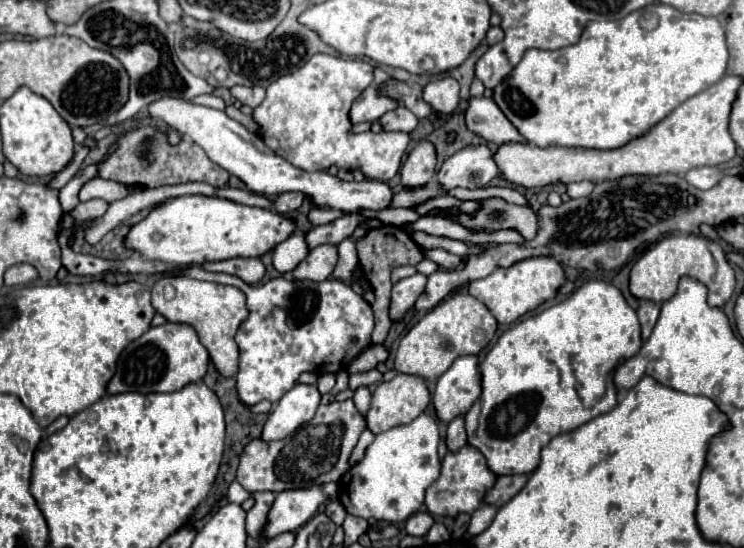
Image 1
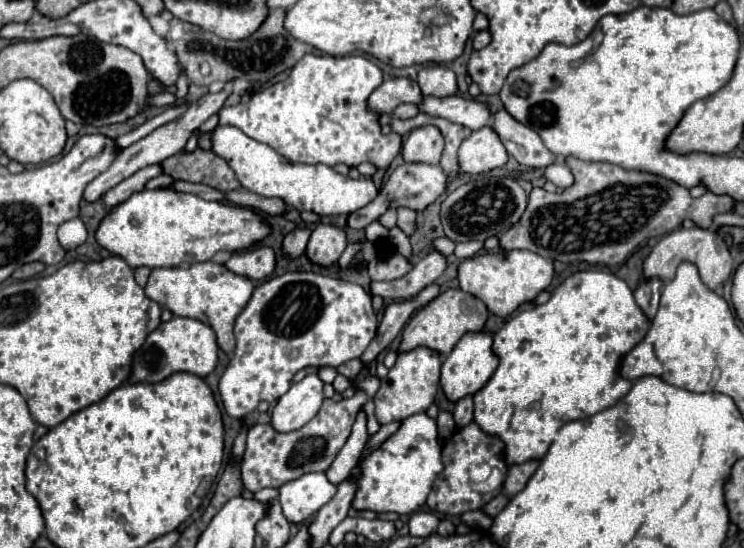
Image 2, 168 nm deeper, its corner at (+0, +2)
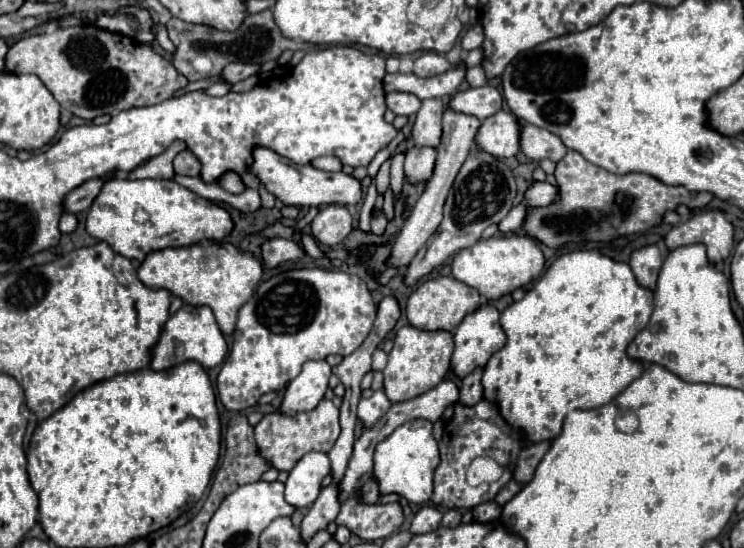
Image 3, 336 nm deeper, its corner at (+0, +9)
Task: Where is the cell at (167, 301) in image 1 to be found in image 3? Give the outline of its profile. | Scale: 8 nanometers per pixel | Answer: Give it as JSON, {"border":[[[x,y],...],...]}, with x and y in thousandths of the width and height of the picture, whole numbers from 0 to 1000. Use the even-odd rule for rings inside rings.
{"border":[[[286,442],[203,460],[184,493],[184,504],[198,526],[222,526],[257,558],[281,558],[297,606],[313,609],[319,569],[343,533],[343,522],[353,504],[353,489],[351,478],[337,464],[329,464],[310,445]]]}

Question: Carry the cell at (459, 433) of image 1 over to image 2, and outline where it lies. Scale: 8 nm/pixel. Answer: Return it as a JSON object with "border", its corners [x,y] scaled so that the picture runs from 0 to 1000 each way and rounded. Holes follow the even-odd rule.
{"border":[[[633,721],[614,732],[609,761],[612,761],[614,779],[625,779],[625,776],[630,776],[636,768],[636,724]]]}

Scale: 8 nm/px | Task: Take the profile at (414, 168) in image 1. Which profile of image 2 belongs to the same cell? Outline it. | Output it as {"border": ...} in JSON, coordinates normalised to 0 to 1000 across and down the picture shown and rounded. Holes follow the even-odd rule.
{"border":[[[569,228],[550,243],[539,283],[547,297],[590,297],[595,279],[595,246],[585,228]]]}

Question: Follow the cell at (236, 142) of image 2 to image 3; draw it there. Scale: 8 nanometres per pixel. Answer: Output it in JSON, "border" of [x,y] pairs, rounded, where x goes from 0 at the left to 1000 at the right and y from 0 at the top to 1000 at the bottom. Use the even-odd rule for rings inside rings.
{"border":[[[343,266],[337,274],[337,288],[340,288],[340,296],[335,299],[332,310],[337,318],[343,318],[351,328],[351,336],[383,376],[423,376],[423,380],[442,376],[442,372],[474,376],[488,361],[485,332],[464,314],[437,314],[418,299],[402,303],[402,299],[380,288],[378,281],[367,277],[364,270],[353,270],[353,266]]]}

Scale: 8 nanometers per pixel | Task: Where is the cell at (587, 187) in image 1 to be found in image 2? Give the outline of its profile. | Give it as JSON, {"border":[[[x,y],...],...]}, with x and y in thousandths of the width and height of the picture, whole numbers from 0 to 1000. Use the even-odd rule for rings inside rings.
{"border":[[[743,297],[743,301],[733,305],[730,319],[733,319],[735,330],[741,330],[743,338],[749,338],[751,345],[759,345],[759,341],[770,338],[770,319],[767,319],[767,312],[765,312],[762,301],[749,301],[749,297]]]}

